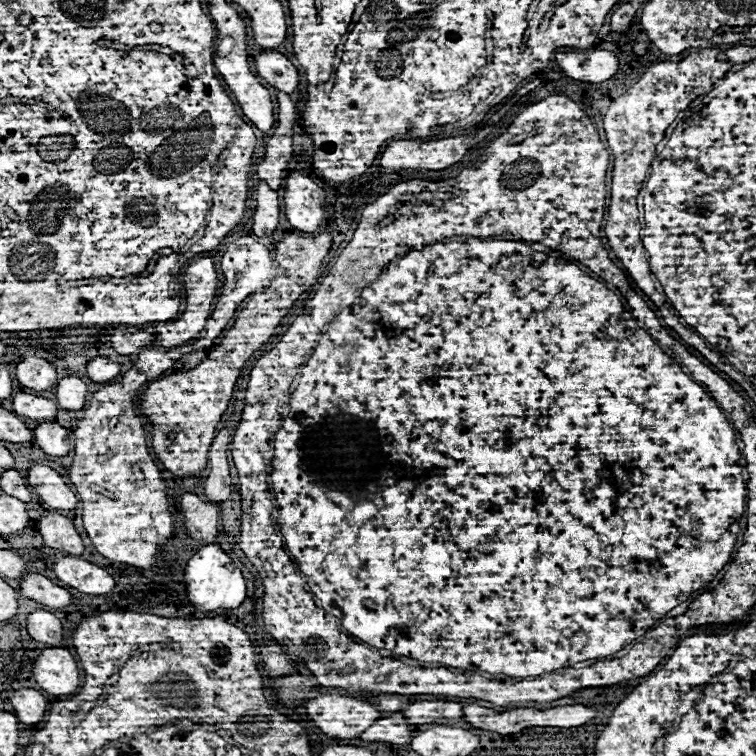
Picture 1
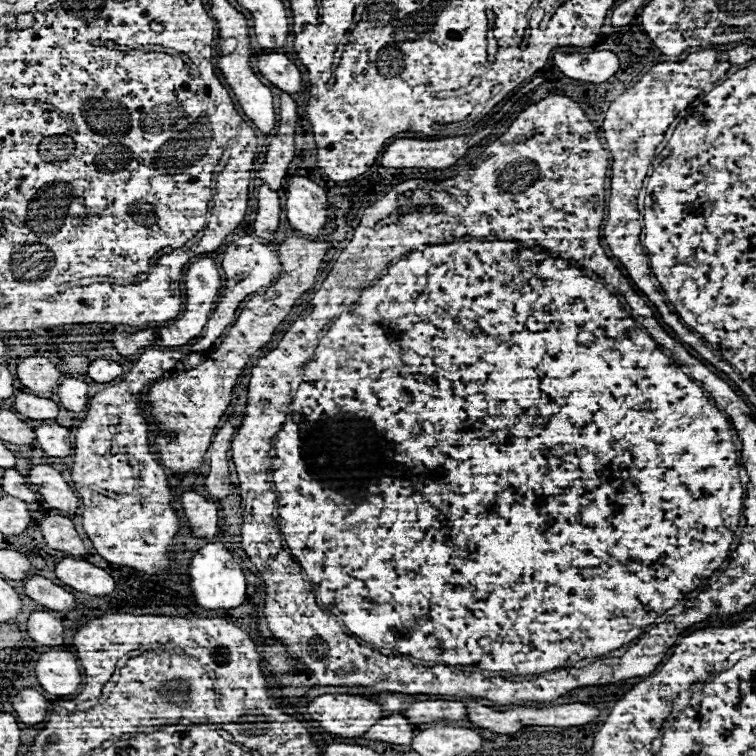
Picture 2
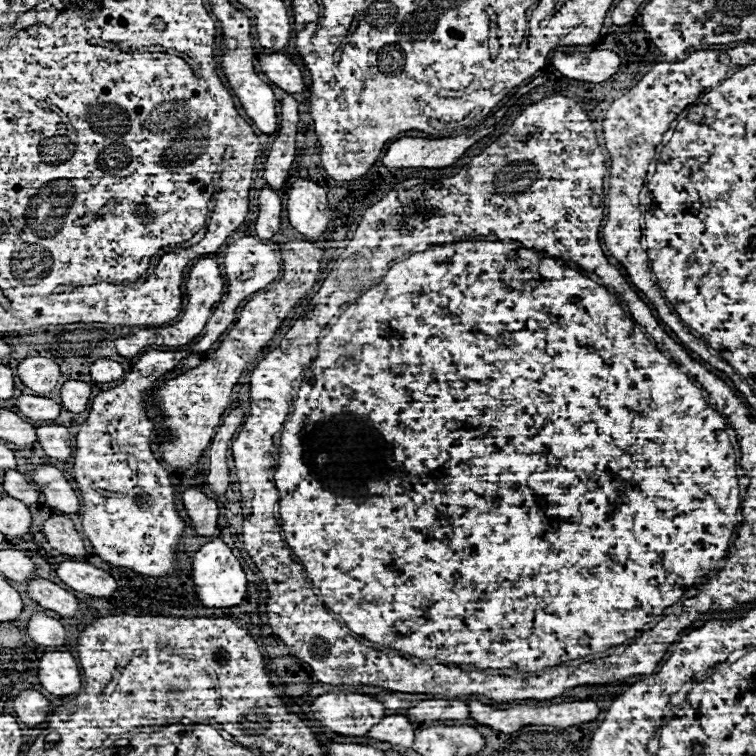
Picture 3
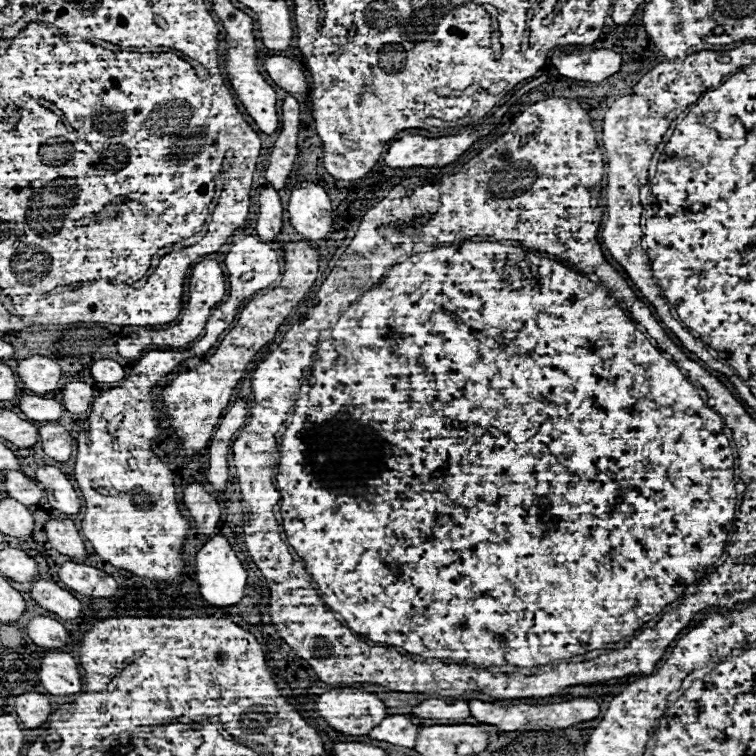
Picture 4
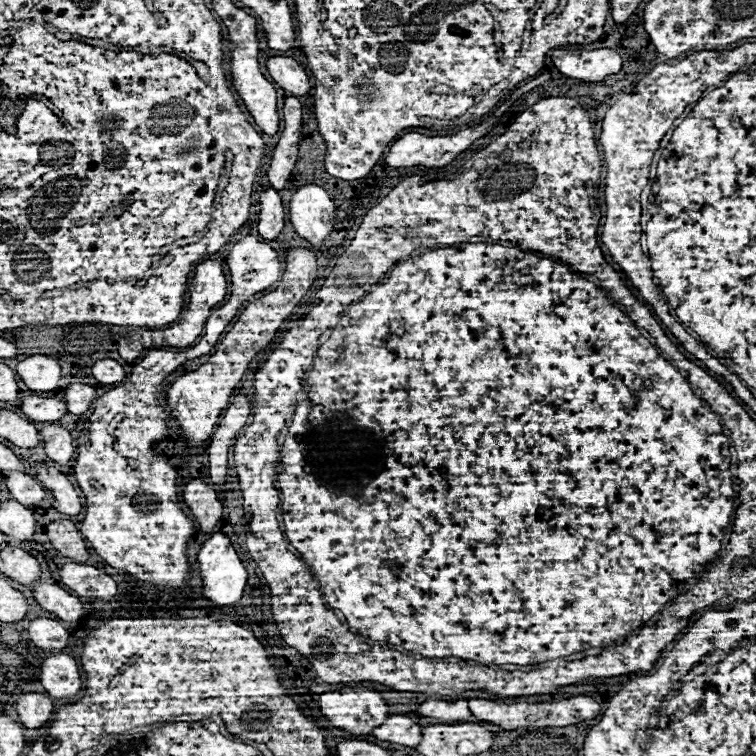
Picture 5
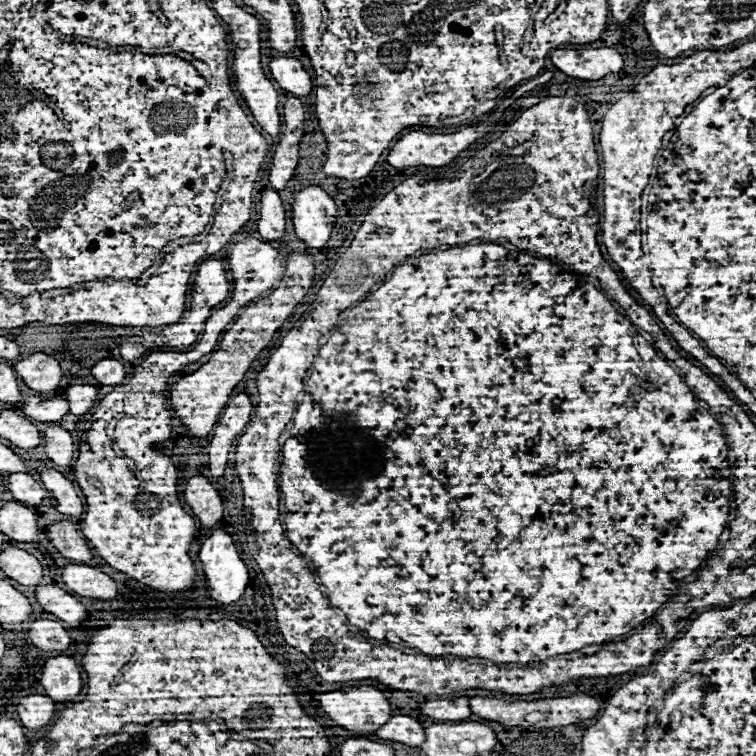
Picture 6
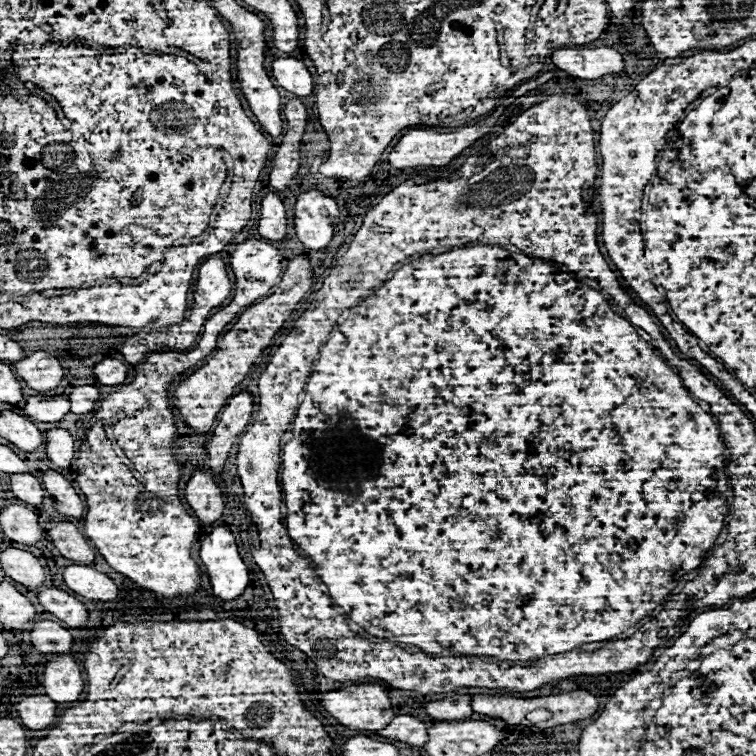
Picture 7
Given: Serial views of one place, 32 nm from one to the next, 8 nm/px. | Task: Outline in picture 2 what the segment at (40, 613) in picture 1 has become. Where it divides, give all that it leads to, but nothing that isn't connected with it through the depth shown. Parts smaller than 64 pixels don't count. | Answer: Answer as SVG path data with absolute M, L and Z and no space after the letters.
M32 612L28 618L28 634L42 646L62 646L64 626L50 612Z

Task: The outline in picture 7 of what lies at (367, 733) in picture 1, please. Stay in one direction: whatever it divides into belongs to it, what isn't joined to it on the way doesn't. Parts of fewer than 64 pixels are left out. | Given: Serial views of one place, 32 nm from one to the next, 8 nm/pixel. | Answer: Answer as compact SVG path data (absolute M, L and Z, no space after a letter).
M394 716L386 728L378 730L378 736L406 742L410 746L424 746L428 742L426 728L428 726L414 716Z

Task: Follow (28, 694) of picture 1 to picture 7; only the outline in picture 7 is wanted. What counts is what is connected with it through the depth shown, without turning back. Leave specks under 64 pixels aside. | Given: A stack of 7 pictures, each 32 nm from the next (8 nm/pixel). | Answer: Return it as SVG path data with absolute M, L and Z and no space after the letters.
M26 696L18 704L18 716L22 724L30 730L48 728L56 720L58 704L48 696Z

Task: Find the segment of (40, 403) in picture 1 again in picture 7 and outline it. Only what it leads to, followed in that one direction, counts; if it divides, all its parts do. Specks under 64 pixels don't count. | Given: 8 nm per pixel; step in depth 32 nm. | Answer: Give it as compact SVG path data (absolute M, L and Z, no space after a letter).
M28 396L24 414L38 422L60 422L70 412L70 402L64 396Z

